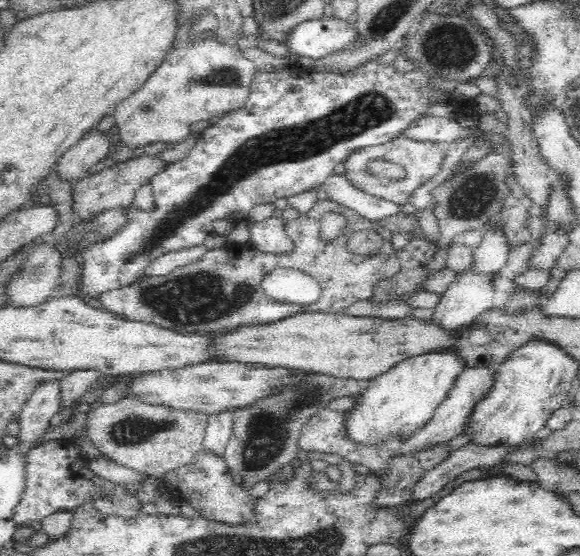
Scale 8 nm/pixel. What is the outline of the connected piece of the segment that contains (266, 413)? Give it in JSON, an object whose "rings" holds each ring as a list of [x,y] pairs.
{"rings":[[[293,370],[287,379],[269,383],[263,395],[251,403],[231,410],[232,435],[225,445],[224,456],[230,473],[241,475],[248,488],[258,481],[272,478],[275,471],[297,458],[299,437],[303,427],[320,408],[339,397],[359,398],[370,386],[371,379],[353,379],[323,372]]]}

